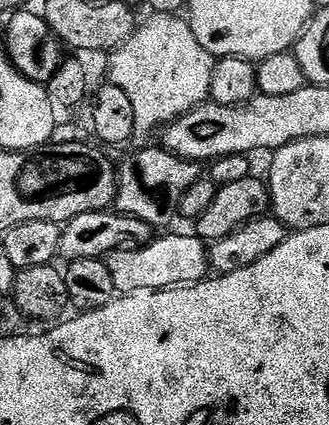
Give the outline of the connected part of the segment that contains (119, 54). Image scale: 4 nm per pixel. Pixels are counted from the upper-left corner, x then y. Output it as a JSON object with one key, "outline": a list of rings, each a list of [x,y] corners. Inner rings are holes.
{"outline":[[[151,17],[110,59],[109,82],[123,89],[133,103],[136,136],[158,132],[194,107],[202,107],[208,102],[209,81],[213,79],[216,60],[199,44],[186,18]]]}

